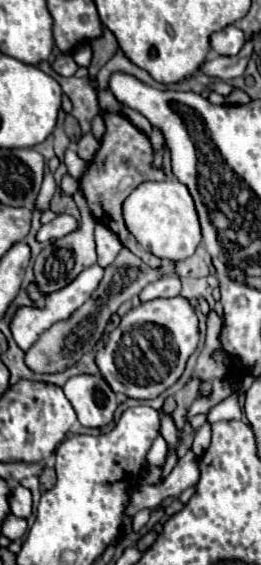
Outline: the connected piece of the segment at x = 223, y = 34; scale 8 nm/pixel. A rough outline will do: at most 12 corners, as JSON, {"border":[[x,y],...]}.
{"border":[[237,25],[211,35],[211,49],[219,55],[237,55],[245,33]]}

